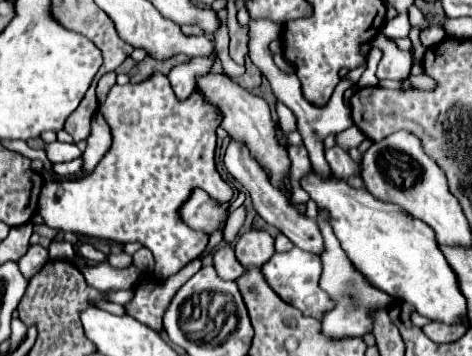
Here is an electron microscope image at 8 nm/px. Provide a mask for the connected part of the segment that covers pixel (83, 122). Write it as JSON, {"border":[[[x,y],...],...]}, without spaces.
{"border":[[[92,81],[92,85],[90,85],[86,97],[82,99],[82,103],[80,103],[78,109],[74,111],[74,115],[70,115],[70,119],[66,119],[64,131],[72,133],[74,143],[86,139],[88,133],[90,133],[90,119],[92,119],[96,107],[98,107],[98,101],[96,101],[96,95],[94,95],[96,83],[98,83],[98,81]]]}

